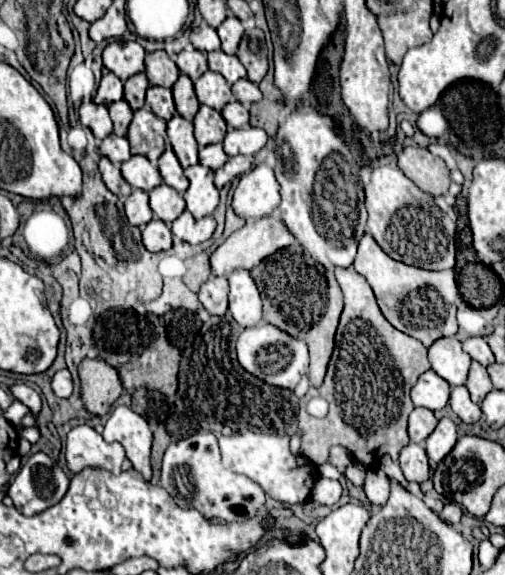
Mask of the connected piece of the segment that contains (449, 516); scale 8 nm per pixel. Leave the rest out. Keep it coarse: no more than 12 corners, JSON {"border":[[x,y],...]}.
{"border":[[450,502],[438,516],[448,524],[462,518],[462,508]]}

